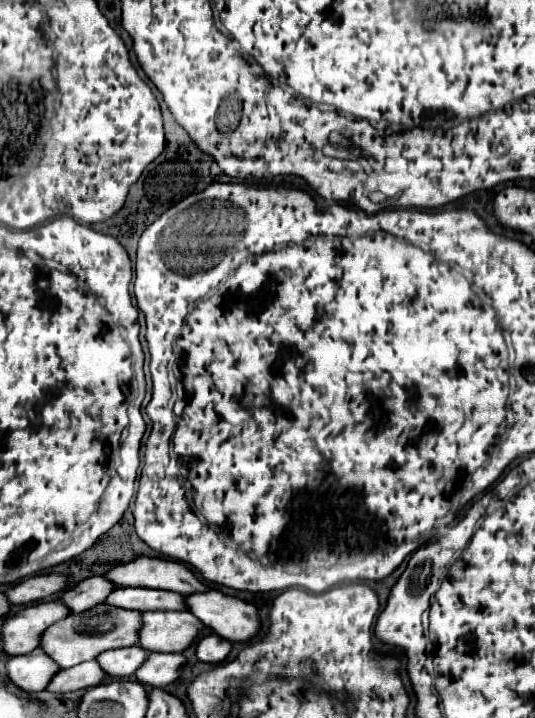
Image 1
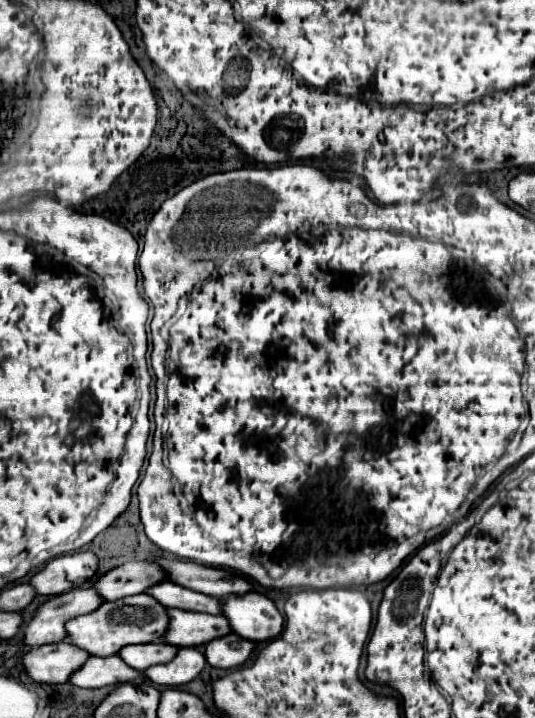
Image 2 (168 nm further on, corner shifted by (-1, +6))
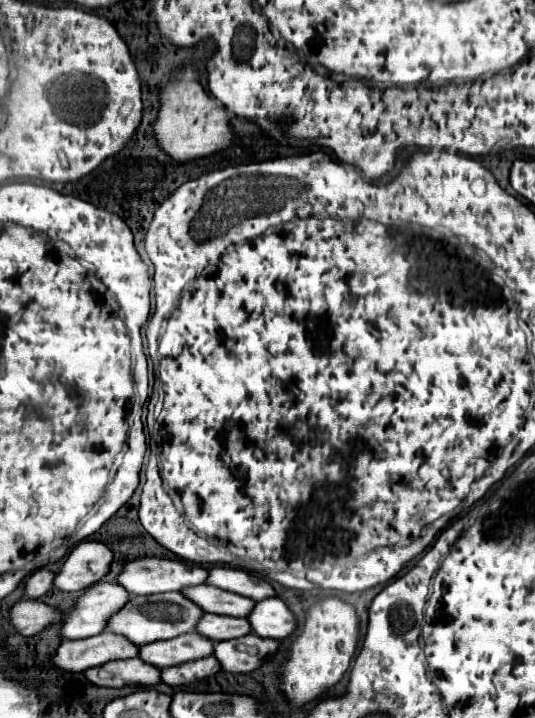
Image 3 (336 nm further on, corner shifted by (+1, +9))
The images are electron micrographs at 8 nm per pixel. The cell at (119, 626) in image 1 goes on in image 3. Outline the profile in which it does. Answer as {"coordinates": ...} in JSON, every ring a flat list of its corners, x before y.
{"coordinates":[[155,593,155,595,143,595,129,599,117,613,113,613,107,621,107,631,123,635,133,645,141,647,153,641,171,639,181,633,189,633,195,629,195,623,199,621,199,615,203,615,203,609,195,607,189,599,185,599,179,593]]}

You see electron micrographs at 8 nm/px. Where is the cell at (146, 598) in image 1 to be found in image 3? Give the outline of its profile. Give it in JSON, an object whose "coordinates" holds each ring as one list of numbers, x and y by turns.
{"coordinates":[[211,585,185,587,181,589,181,593,207,613,219,613,219,615,231,615,231,617,247,617,247,611,251,611,251,607,255,605,253,599,239,597]]}

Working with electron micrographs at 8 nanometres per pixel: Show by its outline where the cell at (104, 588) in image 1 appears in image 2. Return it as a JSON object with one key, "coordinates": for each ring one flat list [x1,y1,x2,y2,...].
{"coordinates":[[125,562,109,570,95,582,95,588,105,600,117,600,133,594,145,592,149,586,157,586,167,582,165,568,157,562]]}

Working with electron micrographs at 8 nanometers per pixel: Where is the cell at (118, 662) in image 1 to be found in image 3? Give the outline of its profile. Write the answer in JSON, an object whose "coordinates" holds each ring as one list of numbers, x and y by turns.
{"coordinates":[[185,633,175,639,167,641,157,641,157,643,147,643,139,647,139,657,155,667,171,667,175,663,185,663,191,659,199,659,203,655,211,655,213,641,203,639,201,635]]}

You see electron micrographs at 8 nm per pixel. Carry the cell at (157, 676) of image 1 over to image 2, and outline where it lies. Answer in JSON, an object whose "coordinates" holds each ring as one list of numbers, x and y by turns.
{"coordinates":[[181,648,179,654,159,666,145,670,145,676,159,686,183,686,197,678,205,666,205,656,197,648]]}

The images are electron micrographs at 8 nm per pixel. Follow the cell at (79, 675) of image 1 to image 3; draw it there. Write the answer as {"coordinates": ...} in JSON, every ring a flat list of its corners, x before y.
{"coordinates":[[115,659,83,671,85,679,103,687,145,687,159,681,159,669,135,659]]}

